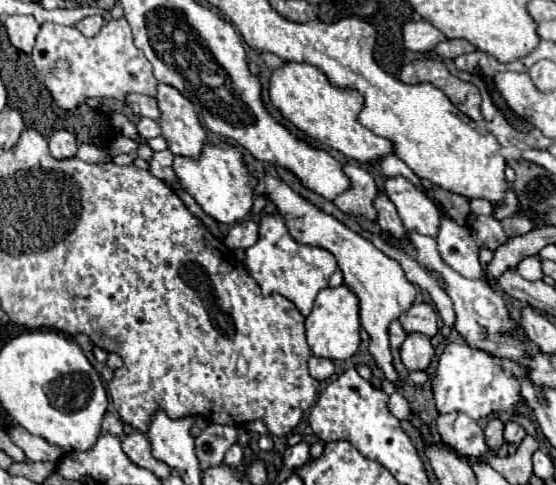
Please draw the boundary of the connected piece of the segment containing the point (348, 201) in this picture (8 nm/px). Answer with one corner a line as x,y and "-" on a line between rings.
344,165
344,173
350,179
350,187
334,199
334,205
348,215
358,215
370,223
376,223
378,213
374,199
378,195
378,187
372,175
358,165

